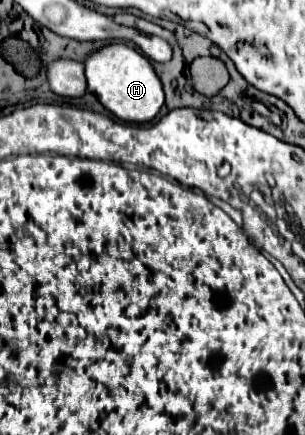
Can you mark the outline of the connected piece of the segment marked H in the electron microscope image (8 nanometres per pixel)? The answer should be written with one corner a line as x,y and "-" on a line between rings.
111,43
89,55
85,59
85,77
89,91
95,93
99,103
121,121
147,123
155,119
165,101
161,81
155,75
151,63
125,43

